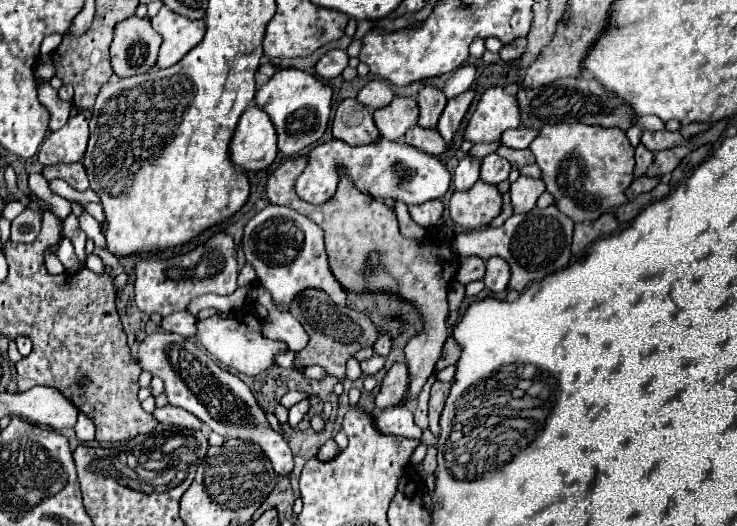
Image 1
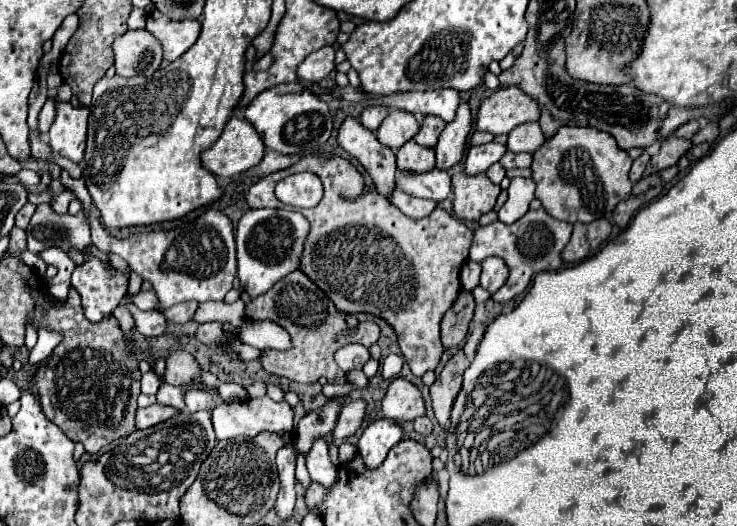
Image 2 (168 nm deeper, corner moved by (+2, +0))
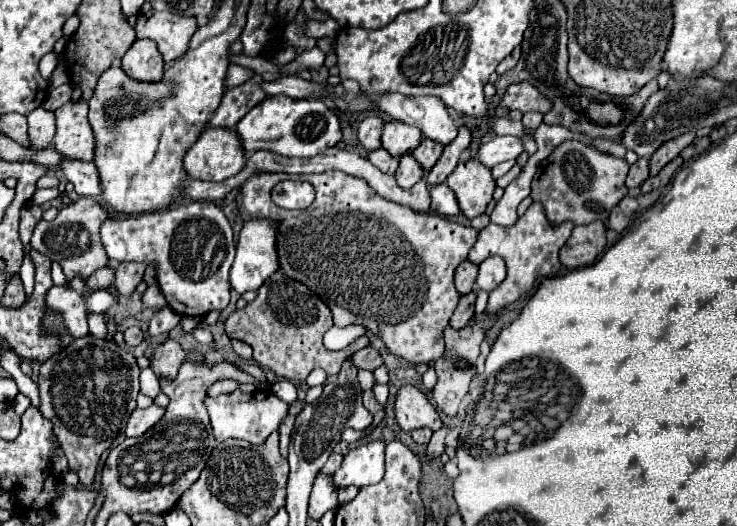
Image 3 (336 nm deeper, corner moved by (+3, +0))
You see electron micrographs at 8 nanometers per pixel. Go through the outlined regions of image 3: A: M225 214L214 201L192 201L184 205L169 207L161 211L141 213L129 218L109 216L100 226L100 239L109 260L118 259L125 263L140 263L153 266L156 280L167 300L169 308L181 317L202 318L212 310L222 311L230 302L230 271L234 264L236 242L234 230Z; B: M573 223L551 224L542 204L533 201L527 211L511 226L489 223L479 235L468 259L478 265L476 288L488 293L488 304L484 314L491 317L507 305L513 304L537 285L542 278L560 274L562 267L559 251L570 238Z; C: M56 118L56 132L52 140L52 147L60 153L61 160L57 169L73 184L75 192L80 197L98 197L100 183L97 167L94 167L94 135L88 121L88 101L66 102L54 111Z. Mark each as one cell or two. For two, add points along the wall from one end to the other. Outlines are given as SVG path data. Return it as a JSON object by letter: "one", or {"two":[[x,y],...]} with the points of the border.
{"A":"one","B":{"two":[[477,264],[490,255],[498,255],[504,261],[505,276],[488,293]]},"C":{"two":[[61,155],[77,159],[92,162]]}}

